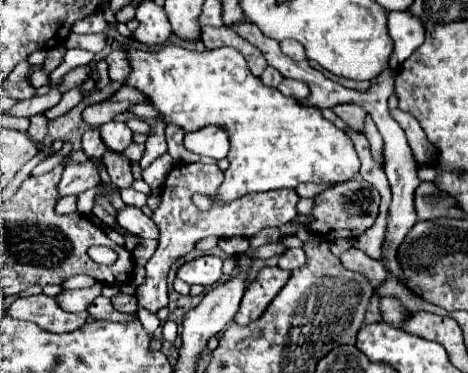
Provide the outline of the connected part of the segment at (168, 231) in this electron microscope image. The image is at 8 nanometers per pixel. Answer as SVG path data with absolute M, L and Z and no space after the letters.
M189 163L189 165L177 165L169 171L165 191L161 193L161 205L157 211L153 211L153 221L159 229L159 247L153 253L153 257L147 261L147 277L145 281L137 287L137 307L143 307L151 313L159 311L161 307L167 305L167 271L169 265L189 253L199 239L205 239L209 235L215 237L251 237L263 227L281 227L289 223L297 211L295 205L299 201L299 195L295 189L277 189L269 193L249 193L241 201L233 201L229 205L217 205L209 211L199 211L191 195L193 193L215 193L217 185L221 183L223 173L217 165L203 165L203 163Z

